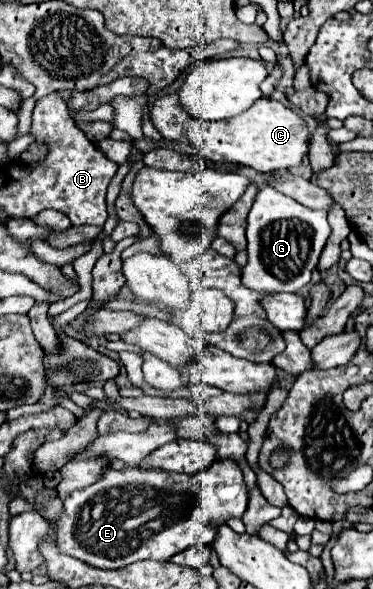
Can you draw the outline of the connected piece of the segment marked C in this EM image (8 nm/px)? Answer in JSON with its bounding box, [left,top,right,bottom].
[186,98,308,172]

